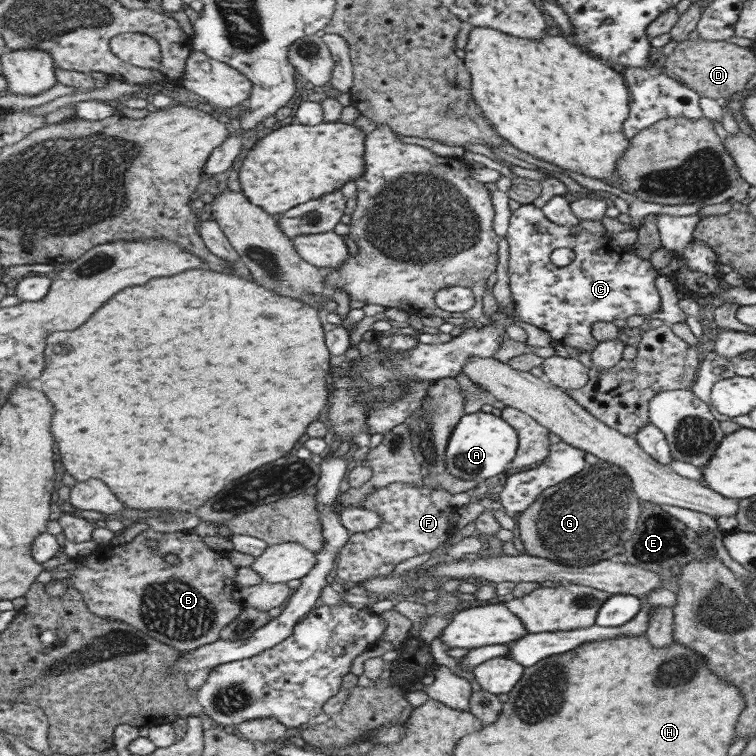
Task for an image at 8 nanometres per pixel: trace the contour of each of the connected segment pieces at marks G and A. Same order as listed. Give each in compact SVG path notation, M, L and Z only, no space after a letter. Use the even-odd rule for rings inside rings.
M599 461L598 464L588 465L586 470L575 475L573 479L543 491L535 499L535 503L516 518L518 519L519 539L527 554L568 564L571 567L579 567L615 559L616 555L621 554L625 540L635 530L639 512L641 512L639 499L631 488L629 477L615 464Z
M477 411L466 414L455 427L447 445L447 470L463 480L484 480L497 476L511 467L518 454L520 438L518 429L502 415Z

